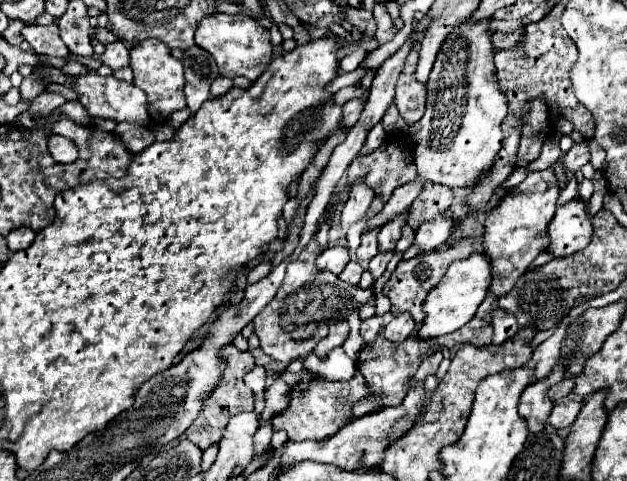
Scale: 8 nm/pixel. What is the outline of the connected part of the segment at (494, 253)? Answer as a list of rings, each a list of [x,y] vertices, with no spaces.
[[[546,168],[542,172],[528,172],[526,180],[520,186],[516,186],[512,194],[506,194],[494,210],[490,210],[484,222],[486,230],[484,230],[482,246],[492,266],[492,284],[490,284],[492,294],[504,296],[508,290],[512,290],[516,280],[526,272],[532,260],[540,252],[544,252],[548,242],[546,228],[556,212],[558,194],[560,188],[552,168]]]

